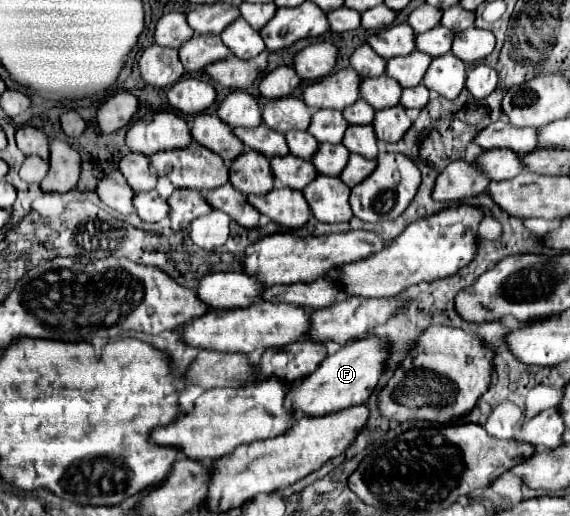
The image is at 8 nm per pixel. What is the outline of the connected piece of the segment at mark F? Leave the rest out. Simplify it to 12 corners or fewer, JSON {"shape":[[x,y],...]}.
{"shape":[[356,339],[288,393],[294,417],[362,405],[388,359]]}

